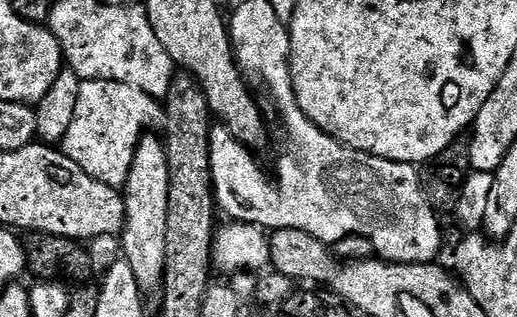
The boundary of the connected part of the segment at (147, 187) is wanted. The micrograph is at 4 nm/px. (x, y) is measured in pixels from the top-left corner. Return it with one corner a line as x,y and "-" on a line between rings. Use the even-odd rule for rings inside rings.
146,133
133,158
129,177
125,182
125,229
119,242
125,246
124,262
131,265
142,292
160,292
165,281
167,261
167,205
169,204
169,153
166,144

